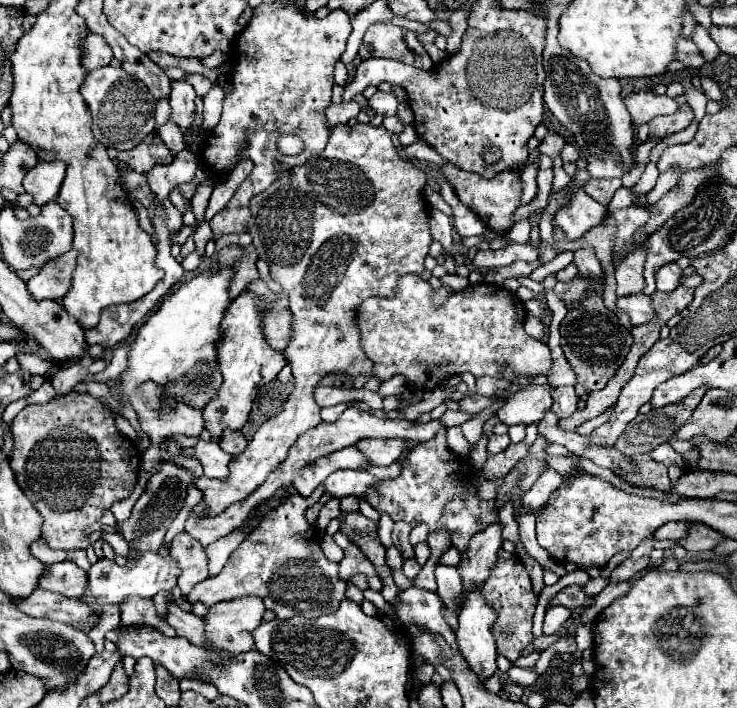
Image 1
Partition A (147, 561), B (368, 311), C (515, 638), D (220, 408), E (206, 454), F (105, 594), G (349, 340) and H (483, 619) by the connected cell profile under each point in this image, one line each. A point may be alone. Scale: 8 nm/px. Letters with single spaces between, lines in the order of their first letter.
A F
B
C
D
E
G
H

